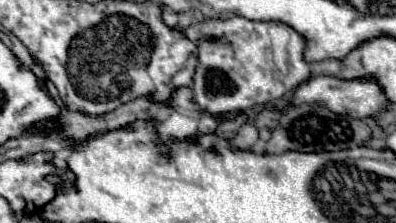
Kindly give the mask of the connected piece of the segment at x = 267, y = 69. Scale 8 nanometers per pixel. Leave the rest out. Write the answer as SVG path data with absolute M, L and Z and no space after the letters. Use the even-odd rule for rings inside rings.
M234 17L228 21L194 21L186 29L182 29L184 37L198 47L198 65L192 91L194 103L200 107L200 111L214 117L228 113L246 113L254 105L264 105L280 99L310 77L310 65L302 59L302 37L294 31L286 47L284 67L288 67L288 71L282 73L278 69L280 65L274 63L270 45L270 27L272 23L254 23L242 17ZM204 35L212 35L214 41L202 41Z

